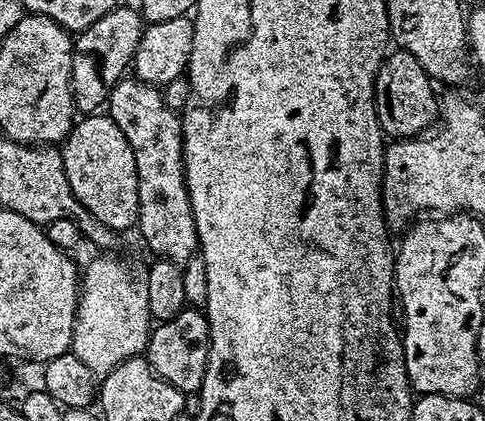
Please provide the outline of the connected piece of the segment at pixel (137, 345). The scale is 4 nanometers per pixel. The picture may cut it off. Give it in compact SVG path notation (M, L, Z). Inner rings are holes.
M98 256L80 274L78 323L74 326L72 352L95 376L105 376L124 360L139 357L150 338L152 319L146 283L114 256Z

